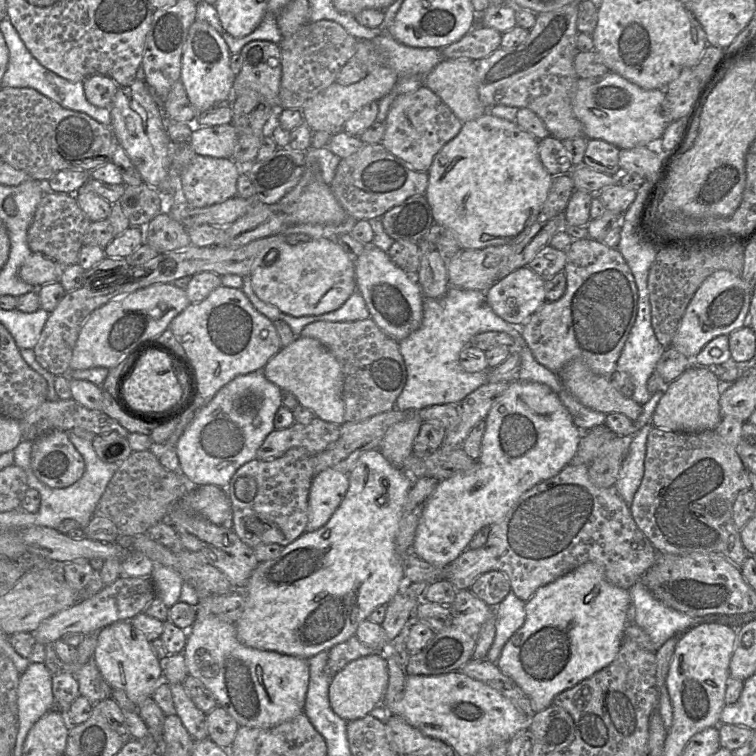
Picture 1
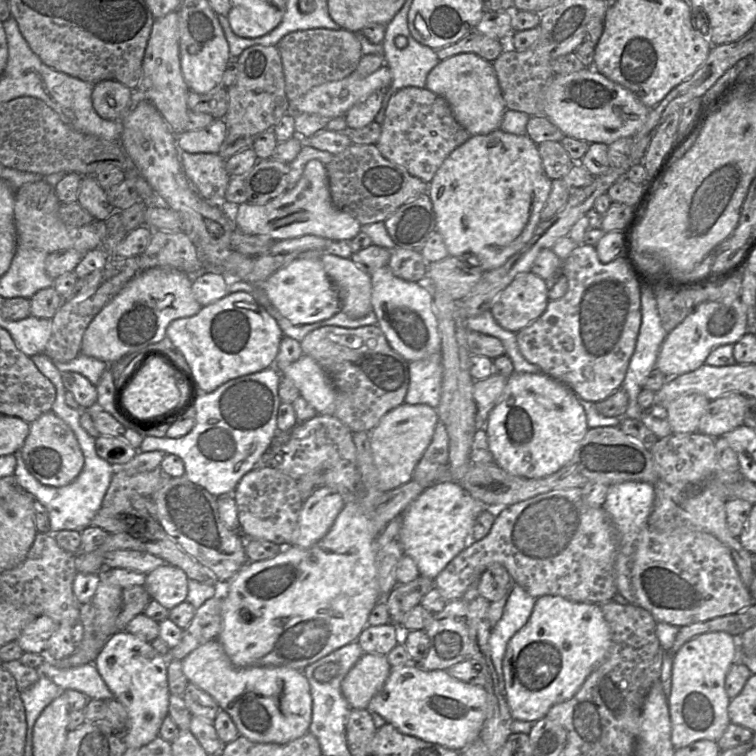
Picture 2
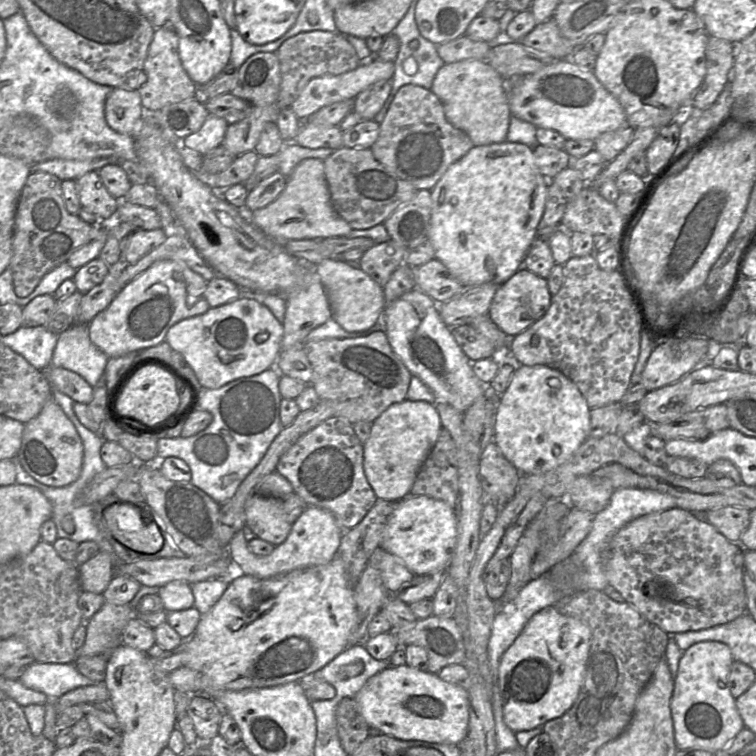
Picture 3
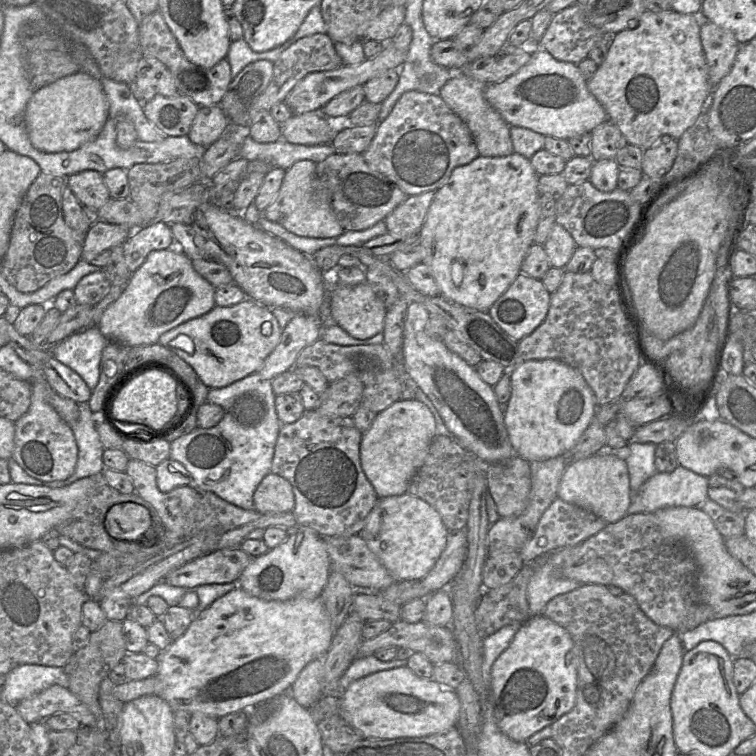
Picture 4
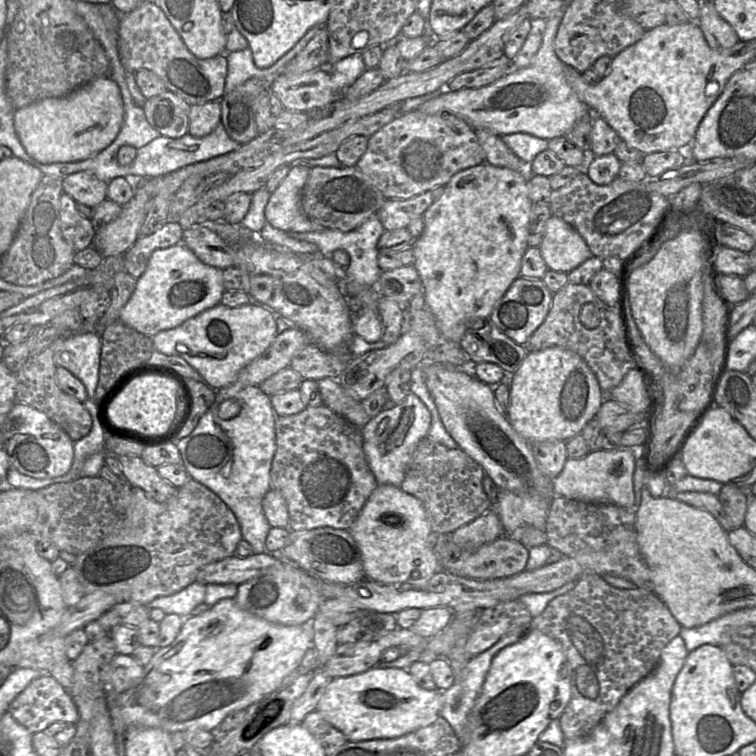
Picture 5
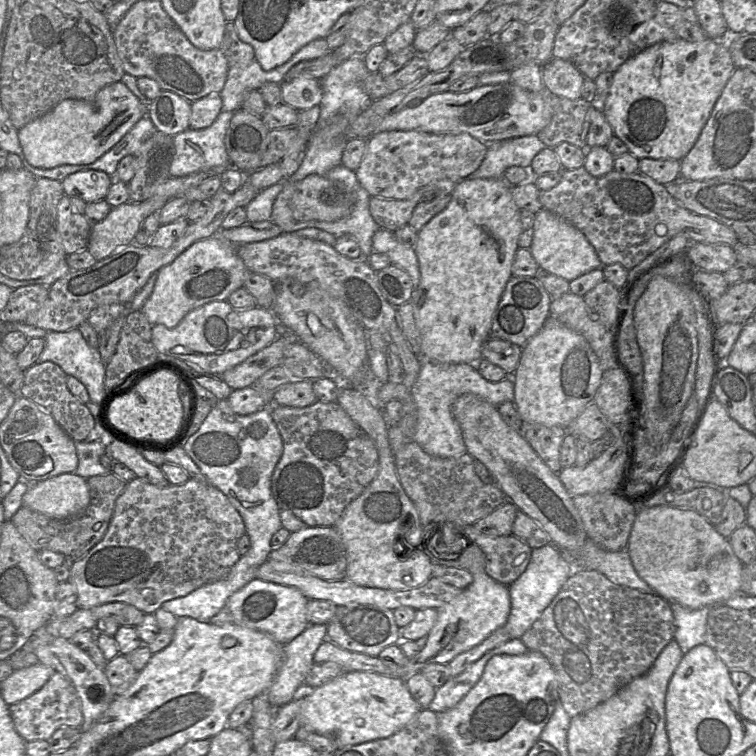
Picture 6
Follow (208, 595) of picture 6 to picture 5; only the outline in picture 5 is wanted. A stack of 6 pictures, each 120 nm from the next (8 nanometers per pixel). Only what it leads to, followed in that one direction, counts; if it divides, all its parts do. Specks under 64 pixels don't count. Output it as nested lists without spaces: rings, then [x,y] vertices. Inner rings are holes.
[[[194,582],[173,595],[155,598],[147,607],[161,609],[165,615],[177,614],[187,618],[197,605],[204,602],[205,593],[206,585]]]

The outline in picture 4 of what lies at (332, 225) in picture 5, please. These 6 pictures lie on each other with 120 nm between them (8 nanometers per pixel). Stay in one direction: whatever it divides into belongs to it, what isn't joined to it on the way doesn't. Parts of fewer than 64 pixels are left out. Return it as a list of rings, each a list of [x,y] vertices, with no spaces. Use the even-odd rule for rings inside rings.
[[[334,153],[316,165],[316,179],[329,191],[329,203],[344,230],[360,231],[384,221],[407,195],[389,178],[370,167],[363,154]]]

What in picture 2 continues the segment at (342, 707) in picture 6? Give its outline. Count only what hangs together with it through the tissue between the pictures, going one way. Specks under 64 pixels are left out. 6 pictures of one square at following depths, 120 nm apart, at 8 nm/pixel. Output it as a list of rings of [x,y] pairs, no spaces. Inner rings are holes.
[[[409,662],[392,667],[383,687],[370,700],[367,708],[369,712],[378,713],[403,734],[462,752],[480,738],[487,718],[487,691],[482,686],[452,677],[446,670],[423,670],[416,663]]]

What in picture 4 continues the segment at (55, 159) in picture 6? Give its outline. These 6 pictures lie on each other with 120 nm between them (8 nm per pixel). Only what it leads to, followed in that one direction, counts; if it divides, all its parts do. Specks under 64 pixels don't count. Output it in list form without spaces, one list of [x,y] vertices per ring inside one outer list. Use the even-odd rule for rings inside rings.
[[[77,72],[36,90],[27,103],[24,121],[31,144],[46,153],[71,152],[93,141],[109,115],[109,104],[99,80]]]

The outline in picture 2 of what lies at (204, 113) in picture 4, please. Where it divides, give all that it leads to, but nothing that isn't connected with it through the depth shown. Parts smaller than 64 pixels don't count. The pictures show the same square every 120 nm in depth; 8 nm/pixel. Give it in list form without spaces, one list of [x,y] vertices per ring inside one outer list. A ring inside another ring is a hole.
[[[215,119],[210,125],[196,131],[187,131],[178,137],[178,145],[188,153],[217,154],[227,136],[224,119]]]

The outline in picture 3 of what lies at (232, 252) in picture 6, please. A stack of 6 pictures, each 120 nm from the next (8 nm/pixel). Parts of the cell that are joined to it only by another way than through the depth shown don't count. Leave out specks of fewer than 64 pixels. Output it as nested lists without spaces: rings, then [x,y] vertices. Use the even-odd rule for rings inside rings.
[[[159,260],[142,274],[127,283],[111,303],[88,324],[91,342],[109,358],[124,354],[137,354],[143,349],[165,341],[166,333],[175,323],[204,314],[210,306],[204,296],[207,281],[184,263],[175,260]]]

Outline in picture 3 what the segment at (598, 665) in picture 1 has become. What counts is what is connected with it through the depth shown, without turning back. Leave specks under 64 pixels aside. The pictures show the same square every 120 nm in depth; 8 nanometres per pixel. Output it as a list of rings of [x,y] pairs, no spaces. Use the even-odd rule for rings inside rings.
[[[555,606],[531,617],[499,666],[504,722],[510,730],[517,733],[541,727],[572,707],[584,680],[591,636],[584,622],[561,614]]]

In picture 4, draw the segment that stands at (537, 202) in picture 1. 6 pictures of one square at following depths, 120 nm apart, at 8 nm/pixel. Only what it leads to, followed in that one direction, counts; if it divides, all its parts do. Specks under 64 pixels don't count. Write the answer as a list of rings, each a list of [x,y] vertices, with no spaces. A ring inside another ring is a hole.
[[[516,152],[503,157],[478,156],[469,164],[456,167],[448,180],[435,191],[420,230],[420,244],[424,249],[422,263],[431,269],[441,296],[488,312],[513,283],[534,243],[539,220],[538,178],[530,159]]]

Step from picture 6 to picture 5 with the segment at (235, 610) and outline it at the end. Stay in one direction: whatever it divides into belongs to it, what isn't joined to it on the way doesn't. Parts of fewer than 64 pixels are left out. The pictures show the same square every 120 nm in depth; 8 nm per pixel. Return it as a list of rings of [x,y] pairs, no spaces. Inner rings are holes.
[[[287,562],[282,570],[271,567],[269,573],[238,585],[235,600],[242,609],[267,621],[282,625],[302,625],[315,616],[324,599],[316,577],[296,562]]]

